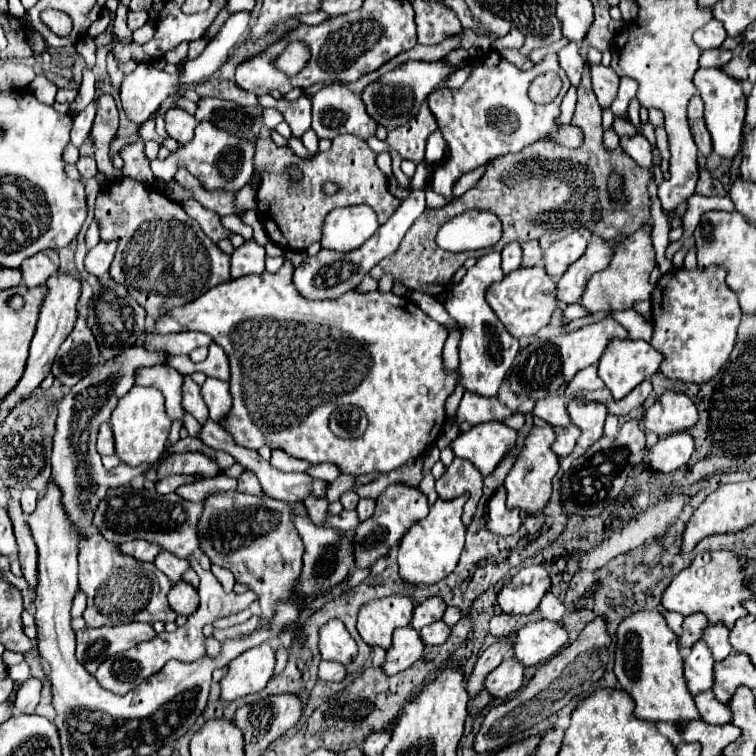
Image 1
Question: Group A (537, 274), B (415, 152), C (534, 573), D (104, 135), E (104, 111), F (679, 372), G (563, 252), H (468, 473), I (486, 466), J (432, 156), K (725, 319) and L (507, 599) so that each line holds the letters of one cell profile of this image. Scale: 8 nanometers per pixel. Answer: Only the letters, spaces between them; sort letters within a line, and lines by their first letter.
A
B
C L
D E
F K
G
H
I
J

